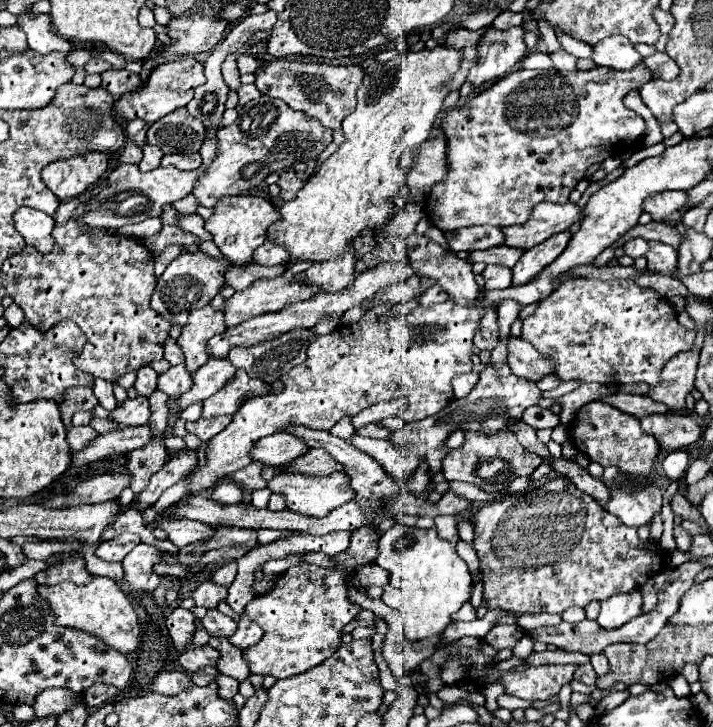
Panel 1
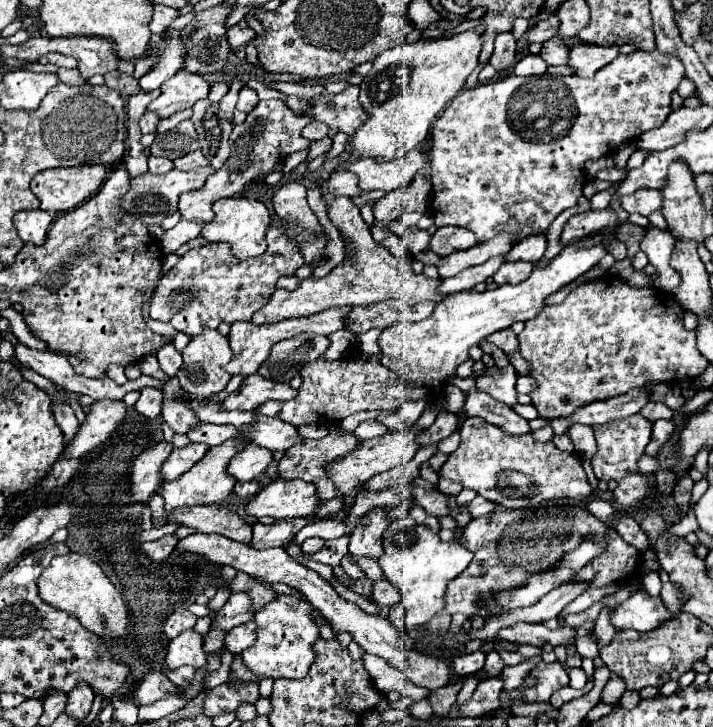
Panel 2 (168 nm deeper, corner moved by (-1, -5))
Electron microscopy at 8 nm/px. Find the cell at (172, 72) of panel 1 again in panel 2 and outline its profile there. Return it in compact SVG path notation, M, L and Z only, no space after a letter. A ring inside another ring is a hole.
M185 70L177 72L161 86L161 96L149 104L149 112L155 112L159 118L169 118L179 110L191 108L197 100L207 98L209 84L201 74L189 74Z

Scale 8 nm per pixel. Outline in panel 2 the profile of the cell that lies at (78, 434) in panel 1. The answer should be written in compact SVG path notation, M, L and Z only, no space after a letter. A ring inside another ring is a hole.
M53 404L53 414L55 414L55 420L57 420L57 426L65 434L65 444L73 442L73 434L77 434L79 422L75 420L71 406L69 404Z

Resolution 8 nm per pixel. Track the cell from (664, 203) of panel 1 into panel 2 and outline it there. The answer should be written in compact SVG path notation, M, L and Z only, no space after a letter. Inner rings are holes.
M637 190L631 196L623 196L621 206L625 206L629 214L637 212L641 216L651 216L653 212L661 212L663 194L659 190Z

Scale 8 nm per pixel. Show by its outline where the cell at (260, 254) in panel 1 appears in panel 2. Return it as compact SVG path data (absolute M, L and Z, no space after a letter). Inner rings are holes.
M271 226L267 236L271 236L267 250L253 260L237 260L227 244L207 244L183 254L177 266L159 280L149 316L171 324L177 332L185 332L187 336L201 334L203 324L217 328L221 320L229 324L249 320L273 294L279 276L295 274L295 270L305 262L299 246L287 238L281 228Z

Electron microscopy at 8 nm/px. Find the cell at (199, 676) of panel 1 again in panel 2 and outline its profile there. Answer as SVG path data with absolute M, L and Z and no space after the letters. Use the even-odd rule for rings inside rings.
M181 666L177 670L167 670L166 676L169 676L171 682L175 682L177 686L187 686L193 678L195 678L195 668L189 668L189 666Z

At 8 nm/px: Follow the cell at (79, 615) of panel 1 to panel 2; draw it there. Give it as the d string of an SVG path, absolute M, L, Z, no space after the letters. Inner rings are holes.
M69 552L65 556L55 556L39 578L39 596L43 602L55 606L57 610L73 614L87 630L103 636L105 642L123 638L127 634L129 618L119 590L109 582L105 572L83 554Z

